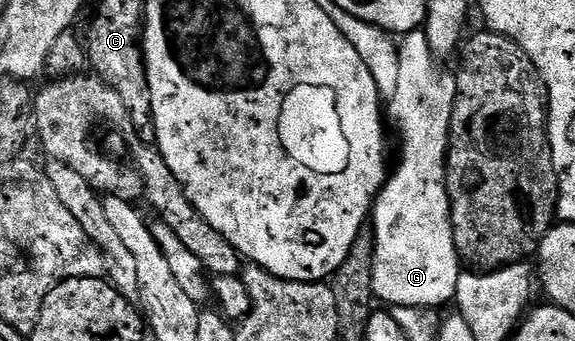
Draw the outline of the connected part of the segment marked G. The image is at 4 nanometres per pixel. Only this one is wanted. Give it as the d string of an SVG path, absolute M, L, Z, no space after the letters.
M421 29L419 31L409 31L407 35L403 36L398 43L398 90L394 92L391 97L387 100L386 103L386 115L389 120L392 119L396 122L396 127L400 130L400 164L397 167L394 167L394 170L387 176L386 182L383 187L380 189L380 194L376 197L376 202L370 212L370 230L374 236L374 246L372 249L372 294L377 300L380 299L381 304L391 305L392 307L435 307L437 309L443 308L443 303L451 304L456 298L456 286L458 285L458 277L462 273L462 260L460 254L456 252L456 246L454 245L454 233L452 232L452 210L450 209L450 201L448 200L448 187L444 183L444 169L446 166L446 160L448 157L448 133L452 130L452 110L456 104L456 75L450 73L447 75L446 72L440 68L441 60L436 54L430 49L430 41L428 40L427 30Z

